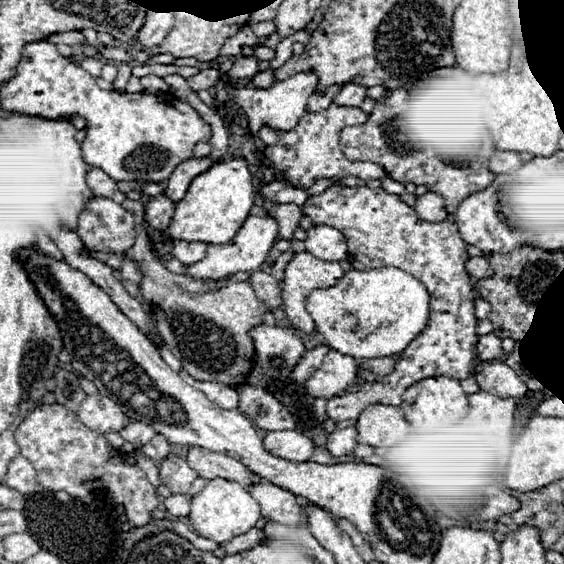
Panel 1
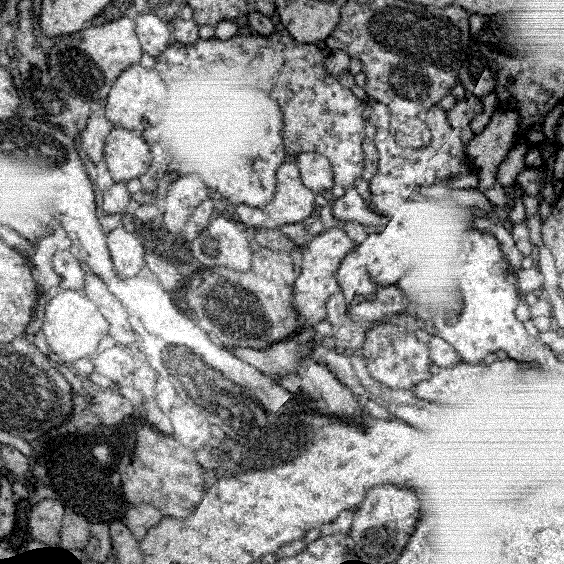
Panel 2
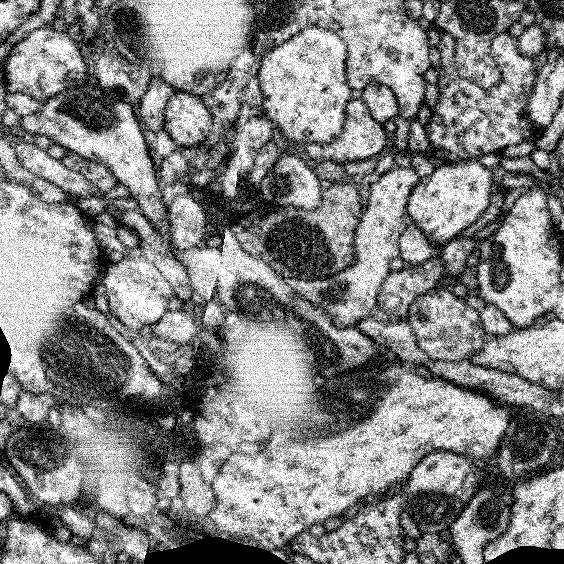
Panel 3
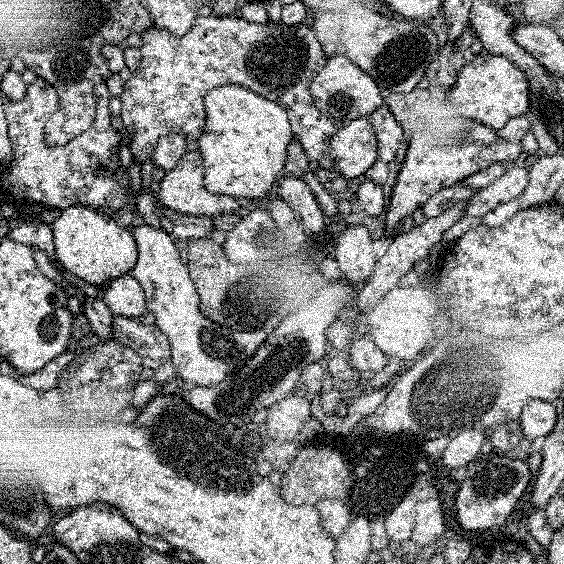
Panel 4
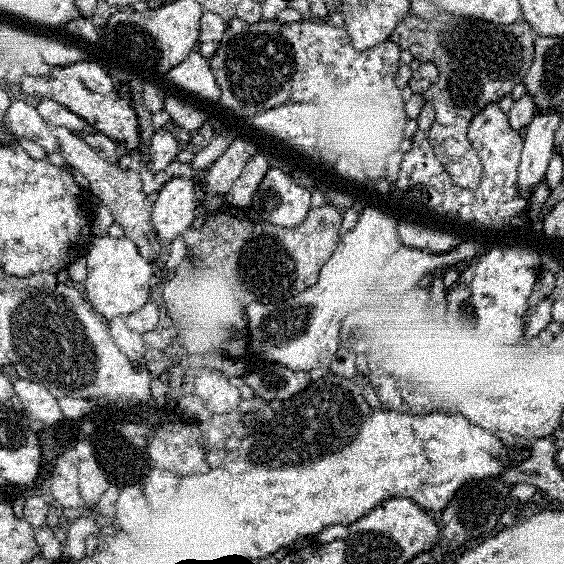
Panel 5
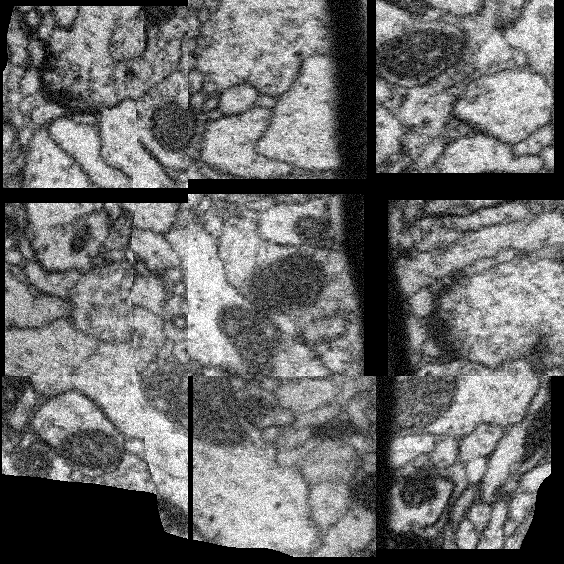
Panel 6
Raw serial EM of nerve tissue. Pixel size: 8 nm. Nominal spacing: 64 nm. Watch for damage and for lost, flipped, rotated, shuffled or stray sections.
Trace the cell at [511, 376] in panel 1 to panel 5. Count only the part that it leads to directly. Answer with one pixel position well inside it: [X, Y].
[213, 29]

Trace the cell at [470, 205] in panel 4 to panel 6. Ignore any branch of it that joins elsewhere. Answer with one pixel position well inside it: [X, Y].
[547, 229]

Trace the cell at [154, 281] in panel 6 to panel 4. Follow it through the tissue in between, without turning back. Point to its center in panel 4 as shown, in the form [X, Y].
[100, 319]

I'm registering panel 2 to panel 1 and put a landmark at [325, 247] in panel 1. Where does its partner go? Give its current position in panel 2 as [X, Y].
[313, 177]

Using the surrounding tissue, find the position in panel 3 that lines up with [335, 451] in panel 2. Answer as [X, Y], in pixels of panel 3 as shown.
[386, 419]

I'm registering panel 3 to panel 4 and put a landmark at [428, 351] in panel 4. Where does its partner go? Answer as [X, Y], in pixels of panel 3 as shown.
[113, 324]

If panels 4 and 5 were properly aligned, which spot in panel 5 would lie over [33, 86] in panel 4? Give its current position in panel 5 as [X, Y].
[496, 120]

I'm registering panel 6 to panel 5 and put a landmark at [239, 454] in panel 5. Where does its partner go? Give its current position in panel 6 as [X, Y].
[258, 445]

